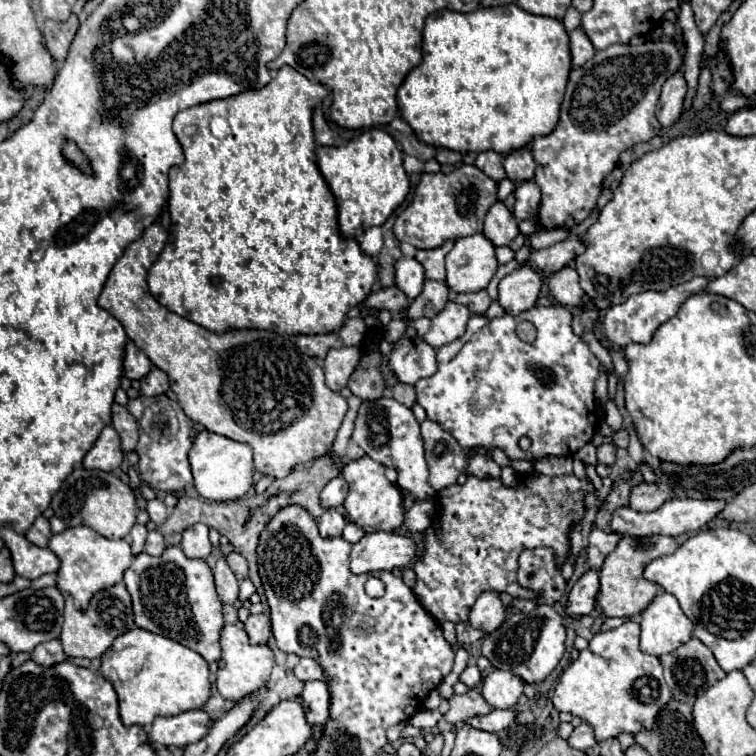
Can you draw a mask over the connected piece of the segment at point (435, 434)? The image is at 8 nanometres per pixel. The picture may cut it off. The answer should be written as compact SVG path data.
M424 421L422 439L426 447L426 463L430 469L430 485L436 491L442 491L456 483L458 475L466 467L466 457L458 445L458 441L434 421Z

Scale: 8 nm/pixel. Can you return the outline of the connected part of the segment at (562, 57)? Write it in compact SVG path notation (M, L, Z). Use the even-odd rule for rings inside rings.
M516 3L480 7L472 13L442 9L426 19L422 55L422 63L414 67L400 85L396 101L400 117L426 145L460 153L496 151L506 155L526 147L536 135L548 135L556 129L572 67L568 33L562 21L532 15Z

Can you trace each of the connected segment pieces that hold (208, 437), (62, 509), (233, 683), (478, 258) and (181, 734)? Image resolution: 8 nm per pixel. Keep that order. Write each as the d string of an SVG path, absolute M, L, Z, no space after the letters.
M200 431L190 453L188 461L194 475L196 491L208 499L208 501L232 501L246 495L246 491L252 487L252 447L248 443L240 443L234 439L228 439L224 435L212 433L212 431Z
M76 467L68 475L60 491L52 497L50 507L54 509L54 515L66 523L66 527L88 525L108 539L126 537L132 525L136 523L136 513L138 513L136 497L126 483L122 483L114 473L88 471L84 467Z
M224 625L220 633L220 645L222 645L222 659L218 661L218 673L216 673L216 687L218 693L224 699L240 701L246 695L260 691L266 687L270 671L274 667L274 653L268 645L250 645L248 635L244 629L238 629L236 625Z
M470 235L456 239L452 251L446 255L446 285L454 293L474 293L486 289L498 267L494 245L484 235Z
M192 709L174 717L156 717L148 727L148 737L150 743L160 743L166 747L186 747L200 741L208 733L212 723L214 719L206 711Z

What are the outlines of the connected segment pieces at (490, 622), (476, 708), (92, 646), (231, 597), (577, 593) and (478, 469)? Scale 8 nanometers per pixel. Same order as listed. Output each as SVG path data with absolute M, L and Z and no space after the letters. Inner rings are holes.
M484 591L476 603L470 607L468 613L468 625L474 629L480 629L484 633L490 633L492 629L498 629L504 621L504 605L494 591Z
M470 689L464 695L450 697L450 711L444 715L444 719L448 723L458 725L476 715L488 715L490 711L492 711L492 707L484 701L484 697L476 689Z
M118 583L114 587L108 587L100 593L96 593L86 611L78 611L74 607L72 597L68 595L66 607L64 607L62 633L60 633L64 653L70 659L74 659L74 657L86 657L86 659L102 657L102 653L112 645L112 641L116 637L120 637L122 633L132 629L132 623L134 623L132 621L132 601L130 601L130 593L124 583Z
M220 557L216 567L214 567L214 585L216 585L218 599L222 603L234 605L238 601L238 579L234 577L234 573L228 567L224 557Z
M586 571L568 593L568 603L564 607L564 615L578 617L578 615L590 615L594 613L594 601L598 593L598 573Z
M474 455L466 467L466 475L474 475L474 477L482 477L482 479L498 479L500 471L502 471L502 467L484 455Z

